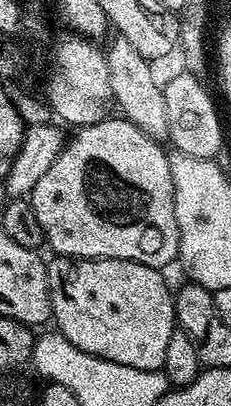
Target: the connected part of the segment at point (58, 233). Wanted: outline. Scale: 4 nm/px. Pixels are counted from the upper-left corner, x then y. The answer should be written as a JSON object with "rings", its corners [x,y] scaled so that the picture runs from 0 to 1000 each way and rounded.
{"rings":[[[459,291],[420,305],[377,305],[329,318],[320,335],[303,333],[286,342],[281,362],[221,399],[221,419],[152,448],[134,475],[134,500],[152,517],[152,537],[169,537],[169,557],[186,557],[195,601],[229,608],[251,633],[329,635],[338,640],[563,640],[602,645],[619,655],[710,663],[714,650],[732,650],[771,638],[775,616],[775,557],[758,537],[758,488],[749,485],[749,451],[740,448],[740,409],[719,367],[684,347],[658,345],[619,320],[589,315],[576,303],[537,291]]]}

